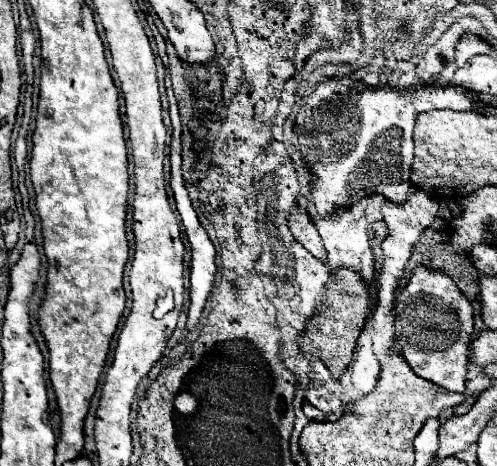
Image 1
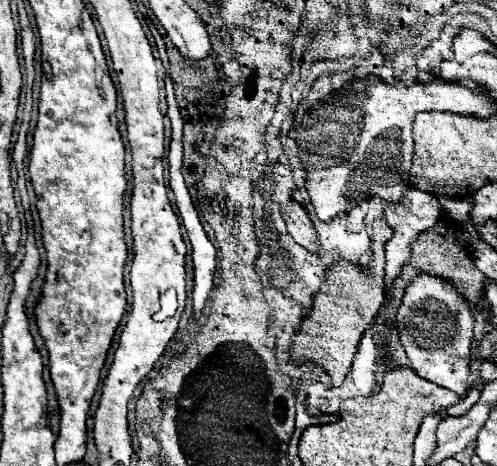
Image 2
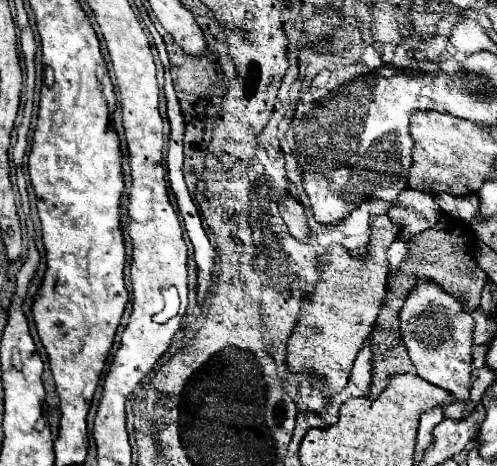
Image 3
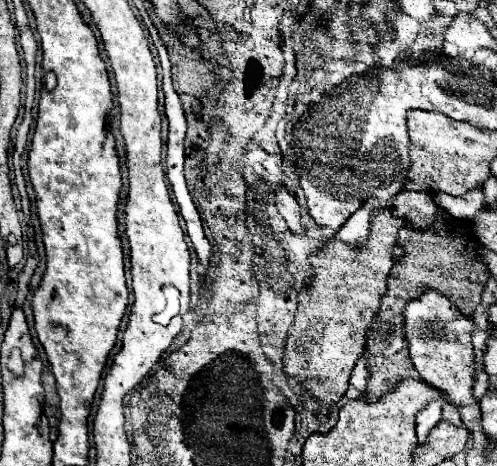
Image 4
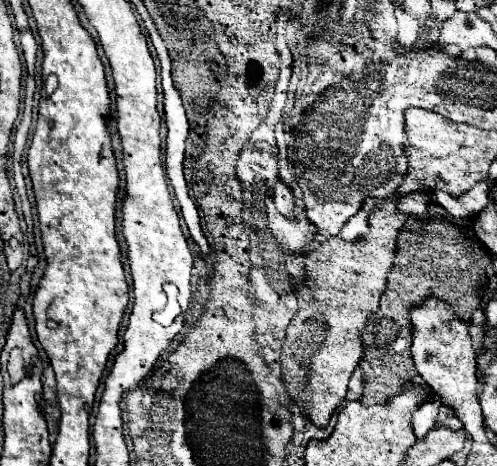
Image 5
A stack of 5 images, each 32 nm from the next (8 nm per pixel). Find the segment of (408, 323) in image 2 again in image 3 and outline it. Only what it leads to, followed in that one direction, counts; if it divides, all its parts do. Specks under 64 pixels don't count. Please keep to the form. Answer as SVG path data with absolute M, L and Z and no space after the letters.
M418 280L400 310L402 344L420 378L452 392L458 402L468 400L472 376L472 330L474 320L460 298L448 294L438 282Z

